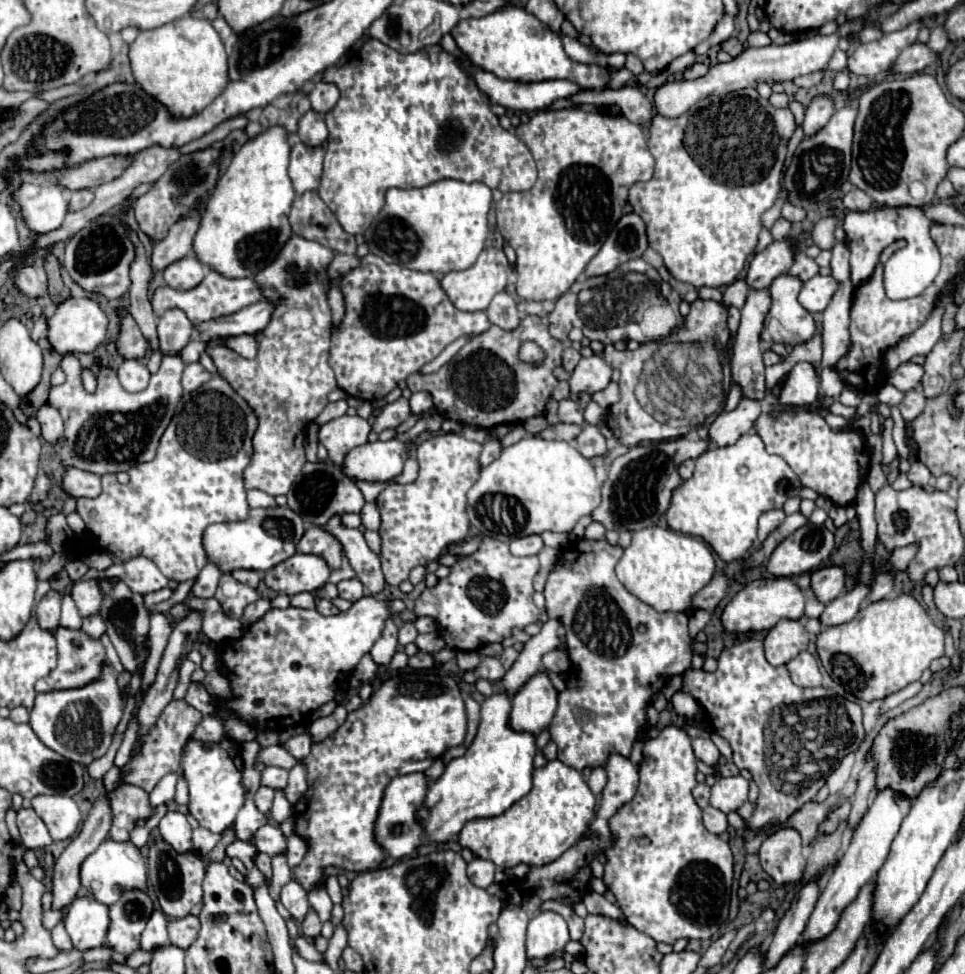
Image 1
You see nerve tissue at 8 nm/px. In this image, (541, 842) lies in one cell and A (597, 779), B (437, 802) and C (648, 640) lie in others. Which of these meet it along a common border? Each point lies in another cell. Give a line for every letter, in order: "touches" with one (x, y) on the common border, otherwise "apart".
A: touches (590, 789)
B: touches (502, 811)
C: touches (568, 765)

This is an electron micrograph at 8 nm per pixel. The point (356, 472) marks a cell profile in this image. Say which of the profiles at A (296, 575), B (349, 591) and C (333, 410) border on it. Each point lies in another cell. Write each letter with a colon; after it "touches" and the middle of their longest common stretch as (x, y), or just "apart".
A: apart
B: apart
C: apart

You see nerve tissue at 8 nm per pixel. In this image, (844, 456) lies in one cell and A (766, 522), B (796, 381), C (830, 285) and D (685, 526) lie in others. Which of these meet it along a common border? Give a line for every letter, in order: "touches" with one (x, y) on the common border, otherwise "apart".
A: apart
B: touches (799, 406)
C: apart
D: touches (781, 457)

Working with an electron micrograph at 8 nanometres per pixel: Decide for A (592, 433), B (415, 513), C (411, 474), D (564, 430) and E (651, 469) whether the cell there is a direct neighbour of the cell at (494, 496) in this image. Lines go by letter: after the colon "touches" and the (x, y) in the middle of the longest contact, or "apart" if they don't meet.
A: touches (578, 451)
B: touches (466, 499)
C: apart
D: touches (552, 439)
E: touches (597, 506)

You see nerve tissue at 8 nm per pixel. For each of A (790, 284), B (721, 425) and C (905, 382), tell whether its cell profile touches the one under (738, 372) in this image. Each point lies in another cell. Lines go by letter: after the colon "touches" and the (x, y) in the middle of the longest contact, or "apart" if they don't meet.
A: touches (768, 311)
B: touches (752, 398)
C: apart

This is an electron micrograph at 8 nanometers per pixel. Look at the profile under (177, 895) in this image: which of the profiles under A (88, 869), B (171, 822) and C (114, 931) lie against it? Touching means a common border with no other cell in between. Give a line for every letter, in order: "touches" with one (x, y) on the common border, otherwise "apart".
A: touches (146, 870)
B: touches (175, 849)
C: touches (154, 899)

